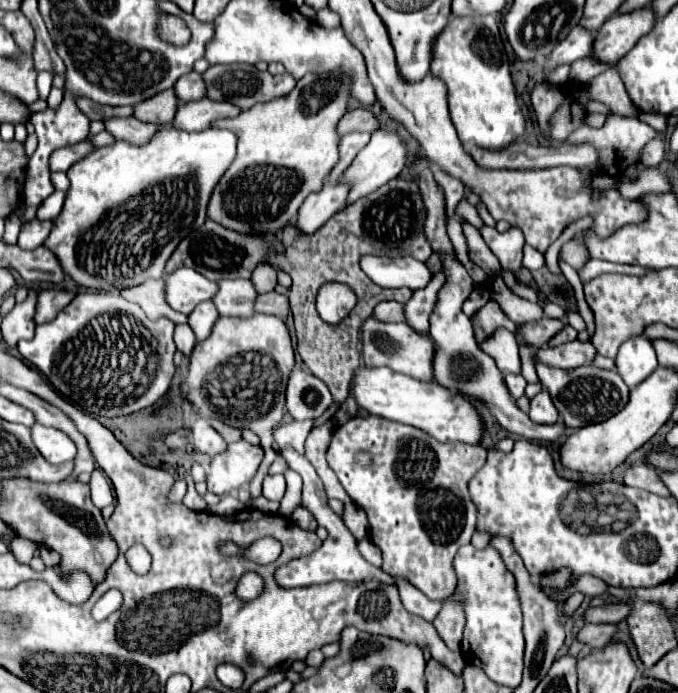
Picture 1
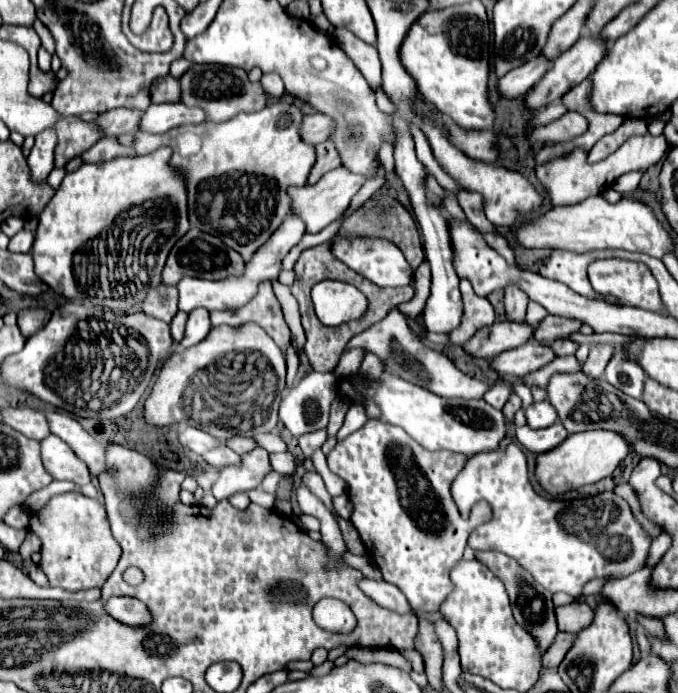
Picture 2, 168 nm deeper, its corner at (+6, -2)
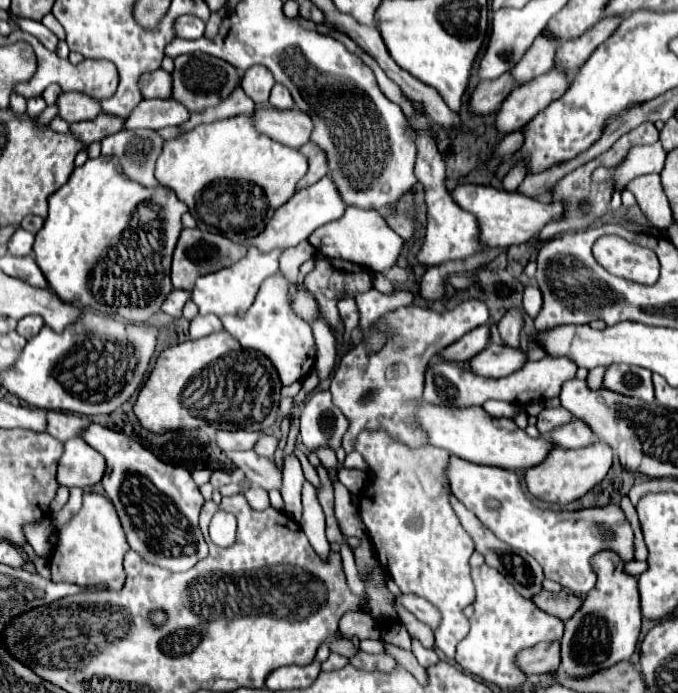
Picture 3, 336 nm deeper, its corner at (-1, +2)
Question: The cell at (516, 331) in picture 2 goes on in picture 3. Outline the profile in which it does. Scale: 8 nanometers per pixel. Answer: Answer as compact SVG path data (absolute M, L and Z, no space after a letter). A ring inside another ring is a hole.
M479 327L469 331L467 335L463 335L459 341L455 341L453 345L445 347L443 351L439 351L439 357L443 361L455 361L455 363L463 363L469 361L473 355L477 355L479 351L485 349L485 345L489 343L489 327Z

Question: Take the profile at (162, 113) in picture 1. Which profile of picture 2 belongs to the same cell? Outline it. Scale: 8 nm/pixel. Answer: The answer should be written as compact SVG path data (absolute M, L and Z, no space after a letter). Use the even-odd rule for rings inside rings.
M114 109L102 113L96 123L108 137L118 137L122 133L134 133L140 127L142 115L144 111L140 109Z

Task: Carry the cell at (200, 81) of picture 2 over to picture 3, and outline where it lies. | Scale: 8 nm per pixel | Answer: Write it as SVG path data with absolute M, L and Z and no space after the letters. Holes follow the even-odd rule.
M199 51L175 57L175 67L173 67L171 77L173 77L173 95L171 97L179 101L181 105L185 105L191 113L201 111L205 107L219 105L219 101L223 101L241 81L241 73L233 65L213 55L199 53Z

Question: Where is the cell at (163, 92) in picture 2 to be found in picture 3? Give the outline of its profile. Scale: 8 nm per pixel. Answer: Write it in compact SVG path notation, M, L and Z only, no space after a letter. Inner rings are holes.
M157 69L153 73L143 73L139 77L139 91L143 99L155 99L155 97L169 99L171 97L171 73L163 69Z

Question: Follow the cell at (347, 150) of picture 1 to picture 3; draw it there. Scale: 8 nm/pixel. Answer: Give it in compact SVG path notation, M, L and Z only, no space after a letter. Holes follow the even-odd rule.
M301 145L299 151L307 157L309 161L309 171L305 173L305 177L297 183L297 189L303 189L303 187L309 187L313 183L317 183L319 179L323 179L327 175L327 159L325 159L325 153L317 147L317 145Z

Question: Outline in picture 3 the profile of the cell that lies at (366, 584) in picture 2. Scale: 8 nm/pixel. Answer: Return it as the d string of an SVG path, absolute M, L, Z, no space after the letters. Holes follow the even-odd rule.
M403 595L399 601L401 601L403 607L407 607L419 621L427 623L431 629L437 629L439 627L441 613L429 601L425 601L421 597L413 597L413 595Z

